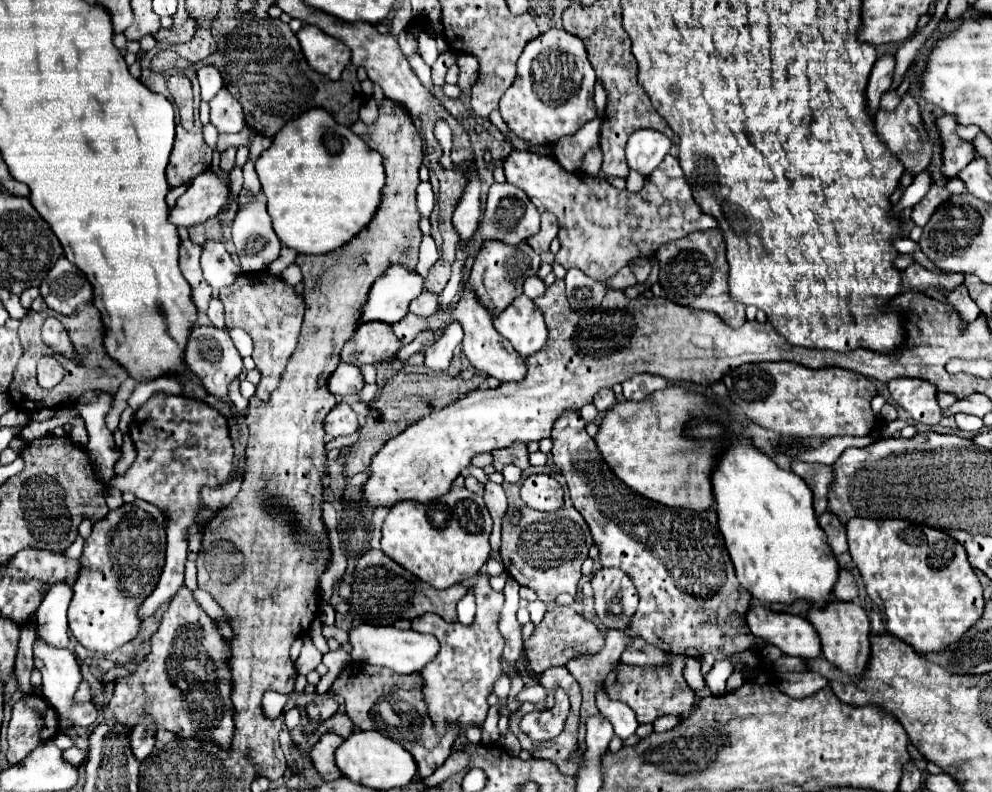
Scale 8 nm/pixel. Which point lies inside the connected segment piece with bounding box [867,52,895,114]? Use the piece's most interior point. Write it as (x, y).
(882, 74)

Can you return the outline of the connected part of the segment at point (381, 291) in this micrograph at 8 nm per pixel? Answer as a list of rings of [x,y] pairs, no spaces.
[[[391,266],[385,276],[381,276],[369,290],[367,300],[359,308],[359,318],[363,322],[381,320],[387,324],[399,322],[407,312],[413,298],[423,292],[423,278],[413,270],[403,270],[403,266]]]

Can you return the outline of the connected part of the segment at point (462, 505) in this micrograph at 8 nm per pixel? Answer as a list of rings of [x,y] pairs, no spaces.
[[[461,474],[455,478],[451,490],[431,504],[399,502],[391,506],[383,522],[381,548],[389,558],[423,582],[437,590],[445,590],[479,574],[491,552],[491,528],[493,520],[483,498],[465,488]]]

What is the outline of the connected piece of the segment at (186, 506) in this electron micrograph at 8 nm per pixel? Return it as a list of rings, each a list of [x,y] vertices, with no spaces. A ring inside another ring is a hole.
[[[163,392],[153,394],[153,398],[135,412],[135,432],[131,432],[131,440],[135,444],[137,458],[123,476],[115,476],[109,482],[109,488],[133,492],[137,498],[167,510],[167,560],[155,590],[137,610],[139,620],[145,620],[153,616],[161,604],[169,602],[179,586],[183,586],[187,534],[201,510],[201,488],[219,488],[227,482],[233,472],[235,450],[229,438],[227,418],[221,412],[203,400]]]

